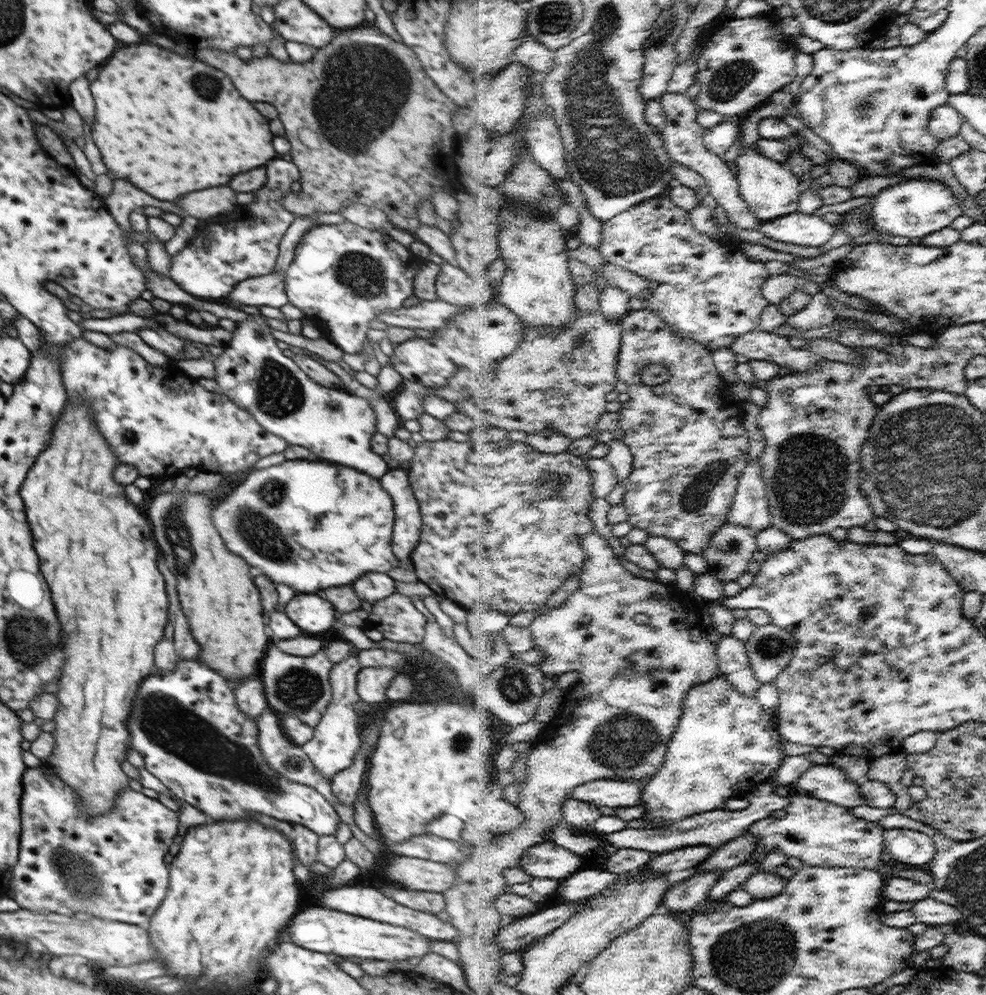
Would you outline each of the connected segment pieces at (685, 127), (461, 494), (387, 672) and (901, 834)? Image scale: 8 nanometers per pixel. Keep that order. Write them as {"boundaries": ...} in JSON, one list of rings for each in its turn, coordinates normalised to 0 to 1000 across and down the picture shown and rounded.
{"boundaries":[[[[677,92],[671,97],[673,110],[677,114],[677,125],[672,133],[675,138],[675,150],[685,163],[690,163],[694,167],[700,167],[716,178],[721,186],[721,195],[726,199],[729,205],[732,205],[741,221],[756,231],[772,232],[775,222],[765,214],[763,208],[759,205],[752,192],[751,180],[747,174],[740,169],[740,165],[729,155],[718,149],[715,143],[717,129],[708,123],[708,112],[710,107],[706,101],[698,98],[696,94],[683,94]]],[[[526,437],[515,439],[509,445],[479,445],[474,440],[457,438],[449,444],[431,443],[420,447],[413,478],[419,498],[424,504],[428,524],[426,543],[417,557],[423,581],[433,587],[440,596],[466,606],[474,613],[509,613],[517,618],[548,614],[570,589],[574,589],[574,585],[590,577],[597,563],[593,542],[596,537],[605,533],[604,524],[600,522],[600,511],[608,499],[603,492],[605,480],[602,479],[595,462],[596,458],[586,458],[576,453],[568,456],[549,454]]],[[[369,670],[363,674],[361,692],[364,702],[373,707],[395,706],[391,693],[405,673],[396,670]]],[[[929,832],[899,833],[899,848],[907,866],[913,865],[929,871],[941,869],[950,856],[946,841]]]]}

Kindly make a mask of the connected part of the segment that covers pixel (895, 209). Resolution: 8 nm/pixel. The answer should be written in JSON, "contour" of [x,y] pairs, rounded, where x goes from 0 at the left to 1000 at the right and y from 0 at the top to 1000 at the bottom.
{"contour":[[[940,179],[915,182],[911,186],[897,190],[888,198],[886,206],[886,220],[891,231],[903,233],[908,237],[923,238],[928,242],[960,229],[976,215],[968,193],[959,185]]]}

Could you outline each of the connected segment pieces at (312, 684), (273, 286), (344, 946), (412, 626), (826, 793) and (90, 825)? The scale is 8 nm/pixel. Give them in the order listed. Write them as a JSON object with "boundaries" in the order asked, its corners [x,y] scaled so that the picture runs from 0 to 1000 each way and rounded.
{"boundaries":[[[[274,649],[263,669],[266,673],[272,710],[285,720],[298,720],[319,731],[325,726],[337,701],[335,672],[338,670],[338,665],[333,662],[331,653],[327,651],[318,659],[296,659],[288,657],[280,649]]],[[[276,272],[274,275],[241,283],[227,299],[234,306],[249,308],[276,308],[286,310],[292,305],[290,295],[290,274]]],[[[305,913],[290,932],[296,948],[329,959],[341,959],[349,963],[373,963],[375,965],[412,965],[418,961],[434,959],[434,947],[437,944],[418,937],[414,933],[404,933],[398,929],[388,929],[381,925],[363,920],[355,921],[351,917],[341,917],[335,913]]],[[[404,594],[381,604],[372,621],[373,629],[387,635],[389,641],[412,647],[427,646],[430,643],[432,624],[418,602]]],[[[849,767],[824,769],[824,772],[818,774],[817,777],[811,781],[811,784],[808,785],[805,794],[864,813],[880,808],[880,806],[878,806],[878,800],[874,798],[873,789],[868,784],[864,784]]],[[[46,769],[28,772],[22,786],[24,786],[24,798],[22,798],[20,852],[18,866],[16,866],[16,870],[12,871],[11,892],[8,897],[19,910],[19,913],[26,913],[26,915],[51,915],[51,917],[65,917],[65,919],[67,917],[87,917],[87,921],[108,921],[108,925],[150,932],[153,921],[156,920],[156,917],[159,917],[159,914],[171,896],[171,874],[170,869],[166,867],[166,861],[171,856],[172,849],[176,846],[176,840],[182,838],[183,822],[181,822],[181,817],[170,813],[160,803],[152,802],[128,790],[126,793],[120,795],[120,799],[118,799],[116,809],[114,809],[112,815],[101,817],[101,819],[87,819],[81,813],[81,801],[79,801],[79,797],[71,789],[67,788],[67,785],[63,785],[57,779],[57,776],[53,775],[53,771]]]]}

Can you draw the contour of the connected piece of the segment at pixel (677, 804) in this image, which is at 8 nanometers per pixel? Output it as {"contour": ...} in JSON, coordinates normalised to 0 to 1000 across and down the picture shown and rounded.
{"contour":[[[732,678],[727,682],[721,683],[718,687],[714,687],[706,692],[700,694],[695,705],[694,722],[688,729],[688,734],[680,747],[678,758],[675,763],[675,768],[671,774],[663,779],[660,784],[655,785],[655,792],[653,794],[653,805],[655,805],[656,818],[653,822],[656,826],[670,827],[671,830],[684,829],[694,823],[712,818],[713,816],[720,816],[728,813],[736,813],[738,804],[742,801],[757,800],[769,790],[775,787],[785,786],[789,774],[797,766],[798,760],[795,757],[796,745],[791,736],[790,724],[787,717],[776,712],[768,702],[762,702],[761,698],[753,696],[751,692],[738,680]]]}

